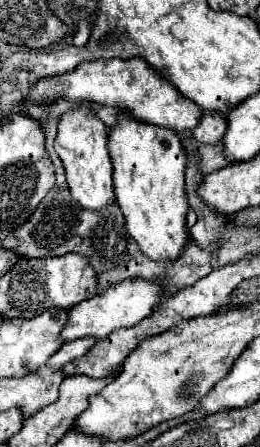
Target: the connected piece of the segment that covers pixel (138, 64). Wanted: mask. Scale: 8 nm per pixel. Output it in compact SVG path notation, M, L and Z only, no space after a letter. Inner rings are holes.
M116 57L104 61L96 59L90 63L82 63L70 73L40 79L26 99L30 103L50 103L62 97L128 109L132 117L164 129L172 129L176 133L192 131L202 117L202 109L198 109L198 105L188 97L182 97L182 93L178 93L178 89L174 89L174 85L170 85L170 81L166 81L166 77L156 69L152 69L142 57L132 57L132 59Z

